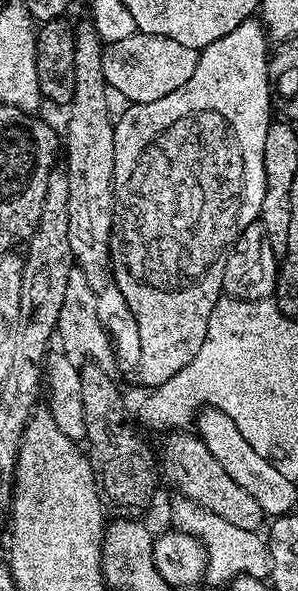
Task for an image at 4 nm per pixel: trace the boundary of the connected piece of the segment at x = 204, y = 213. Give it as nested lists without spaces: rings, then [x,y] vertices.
[[[253,17],[242,21],[242,25],[238,25],[238,29],[230,29],[230,33],[226,33],[226,37],[218,37],[218,41],[214,41],[210,45],[206,45],[199,52],[200,60],[194,69],[194,73],[190,76],[190,81],[186,81],[186,85],[178,85],[178,89],[174,89],[174,93],[166,93],[166,97],[158,97],[158,101],[150,101],[149,103],[133,103],[115,120],[114,123],[114,181],[112,182],[112,232],[110,233],[110,241],[108,242],[108,258],[112,269],[112,279],[118,285],[118,289],[122,289],[122,297],[126,297],[126,305],[130,305],[130,313],[134,313],[134,321],[138,321],[138,337],[142,340],[142,357],[138,357],[134,374],[136,379],[142,386],[147,389],[155,389],[161,387],[166,381],[170,381],[170,377],[174,377],[186,365],[190,365],[190,361],[194,361],[194,357],[198,353],[198,349],[202,349],[202,341],[206,341],[206,329],[210,321],[210,313],[214,309],[214,305],[222,298],[222,288],[224,285],[224,266],[226,265],[226,256],[229,253],[230,245],[236,242],[236,239],[246,229],[246,225],[257,222],[262,209],[262,196],[266,194],[266,169],[264,168],[264,150],[266,149],[266,133],[268,132],[268,124],[274,115],[272,105],[272,89],[268,85],[268,61],[270,58],[270,40],[264,30],[263,23],[259,18]]]

